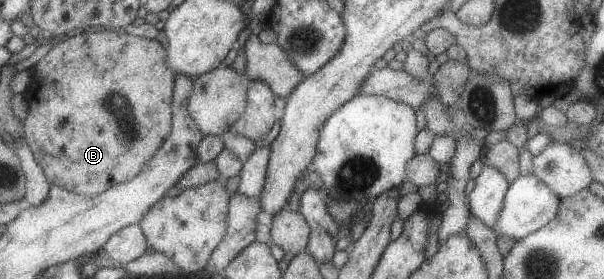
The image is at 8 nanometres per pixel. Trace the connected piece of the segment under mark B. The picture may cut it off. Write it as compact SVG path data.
M107 29L95 33L89 30L83 31L75 36L53 42L51 50L47 51L30 70L32 73L31 87L23 94L28 108L27 117L21 122L24 126L24 141L51 185L57 185L59 188L67 189L67 191L81 196L98 195L114 184L128 181L137 175L141 167L155 154L164 138L169 134L175 75L165 66L164 48L155 38L149 40L126 33L110 32Z

